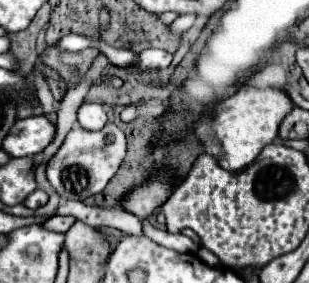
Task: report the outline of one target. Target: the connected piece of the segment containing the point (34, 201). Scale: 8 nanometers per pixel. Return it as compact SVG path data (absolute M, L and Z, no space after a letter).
M34 190L26 200L24 200L24 206L30 208L30 210L36 210L40 206L44 206L48 202L48 194L42 192L42 190Z

